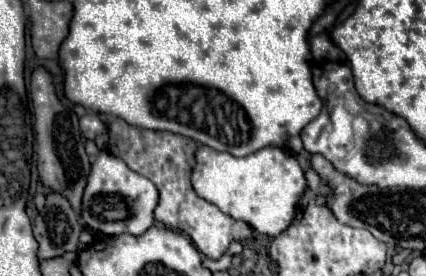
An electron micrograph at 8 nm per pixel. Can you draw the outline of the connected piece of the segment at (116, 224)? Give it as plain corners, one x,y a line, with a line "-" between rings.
101,152
97,156
97,160
93,162
91,166
91,174
87,178
87,186
85,186
85,192
83,192
83,202
81,202
81,218
85,220
85,230
81,232
81,238
79,238
79,248
87,248
93,238
91,238
91,230
97,230
97,232
103,232
103,234
109,234
109,236
117,236
117,234
143,234
151,224
153,224
153,208
157,204
157,188
155,184
129,170
127,164
119,158
115,158
113,154
109,152

